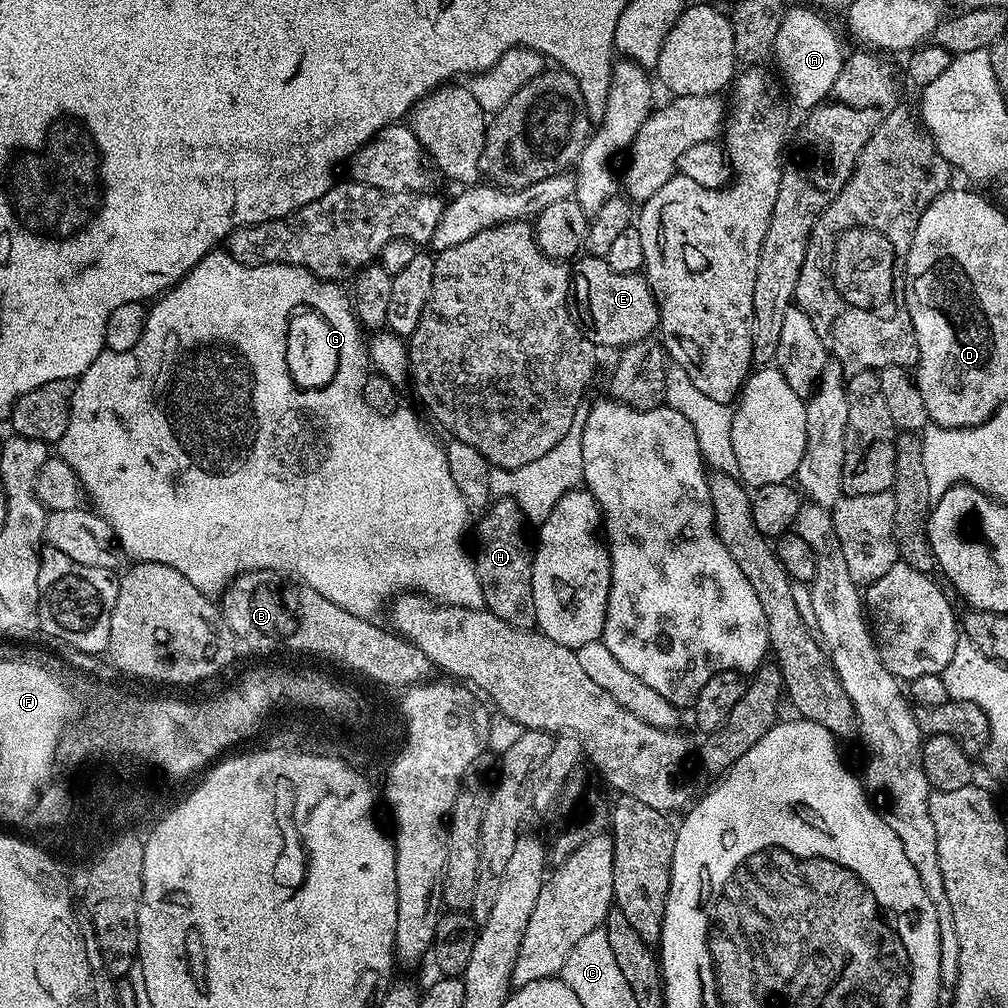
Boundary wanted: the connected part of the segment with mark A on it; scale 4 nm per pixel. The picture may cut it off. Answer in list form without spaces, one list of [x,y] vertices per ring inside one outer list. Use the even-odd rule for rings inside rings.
[[[798,6],[785,11],[782,24],[778,28],[778,35],[775,38],[772,55],[774,61],[776,60],[780,70],[780,72],[778,71],[779,77],[793,107],[802,109],[802,112],[808,112],[815,107],[819,107],[831,95],[844,59],[844,51],[842,52],[840,42],[833,28],[820,16],[822,14],[819,11],[812,10]]]

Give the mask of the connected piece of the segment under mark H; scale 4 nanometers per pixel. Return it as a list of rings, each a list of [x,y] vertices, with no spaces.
[[[500,498],[495,501],[483,513],[480,525],[475,525],[476,552],[474,548],[474,563],[478,574],[478,586],[482,586],[482,598],[484,608],[494,613],[502,622],[506,622],[511,628],[532,630],[536,628],[536,611],[534,610],[534,594],[532,593],[532,558],[534,555],[533,545],[528,545],[528,532],[524,515],[513,500]]]

